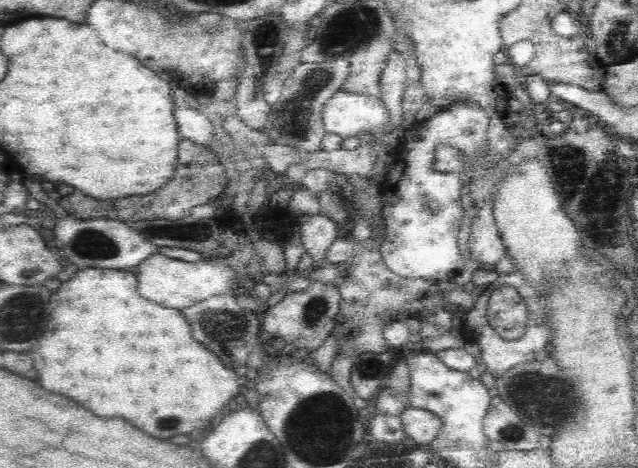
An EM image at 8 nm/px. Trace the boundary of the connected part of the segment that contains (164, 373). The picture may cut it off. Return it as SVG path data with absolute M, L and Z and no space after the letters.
M79 268L52 294L50 306L50 324L38 338L38 344L30 350L33 364L40 372L40 382L44 390L64 394L92 410L96 416L120 416L142 432L166 440L176 434L190 434L196 428L204 430L214 414L222 406L227 409L230 400L238 396L234 368L227 367L217 354L212 354L192 338L190 324L180 310L164 308L142 298L132 272L114 268Z

